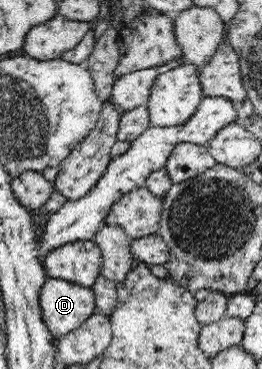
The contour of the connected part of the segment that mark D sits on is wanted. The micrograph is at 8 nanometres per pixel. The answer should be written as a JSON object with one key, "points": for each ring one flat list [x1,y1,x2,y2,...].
{"points":[[49,278,40,294,44,320,54,339,73,331,97,312,92,287]]}

